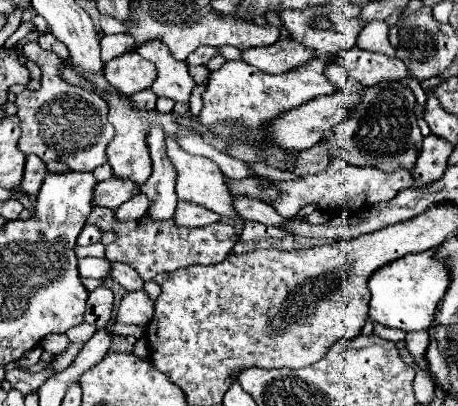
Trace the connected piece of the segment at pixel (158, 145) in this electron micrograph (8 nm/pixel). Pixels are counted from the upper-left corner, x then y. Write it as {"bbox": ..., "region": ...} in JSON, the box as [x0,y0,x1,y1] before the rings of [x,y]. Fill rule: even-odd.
{"bbox":[141,127,177,219],"region":[[[153,127],[153,131],[149,131],[149,151],[153,159],[153,173],[141,187],[141,193],[145,193],[151,199],[147,215],[153,219],[169,219],[173,217],[177,205],[175,195],[177,169],[167,157],[165,135],[161,127]]]}

